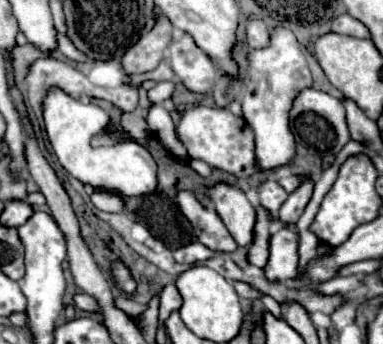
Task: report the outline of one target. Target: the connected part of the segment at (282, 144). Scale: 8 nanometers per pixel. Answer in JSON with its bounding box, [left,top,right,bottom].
[243,30,311,170]

